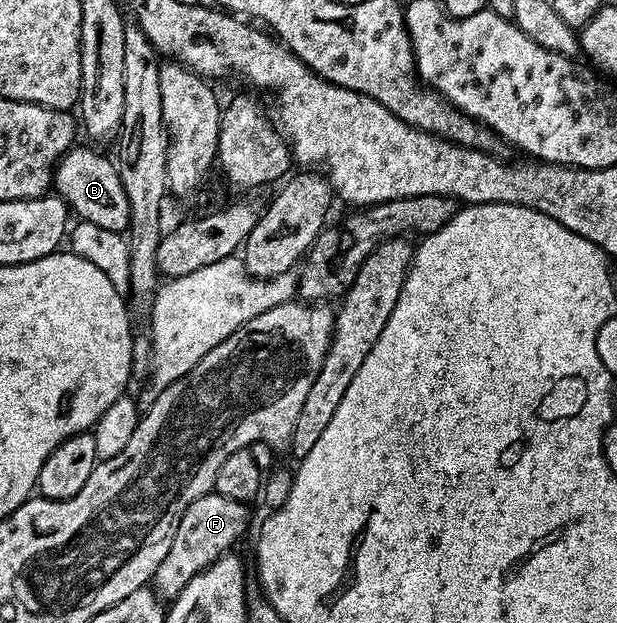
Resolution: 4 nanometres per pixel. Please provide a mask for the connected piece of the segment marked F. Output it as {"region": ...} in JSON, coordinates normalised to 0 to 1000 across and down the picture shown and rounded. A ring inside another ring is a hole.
{"region":[[[350,788],[318,799],[318,806],[311,806],[305,819],[298,819],[292,844],[285,844],[279,876],[272,889],[266,889],[266,902],[259,902],[250,923],[246,937],[258,958],[288,957],[298,941],[305,941],[305,934],[318,928],[318,921],[344,909],[344,902],[350,902],[358,892],[368,891],[378,881],[373,878],[397,857],[399,846],[405,841],[402,817],[399,809],[382,806],[376,799],[363,799]]]}

